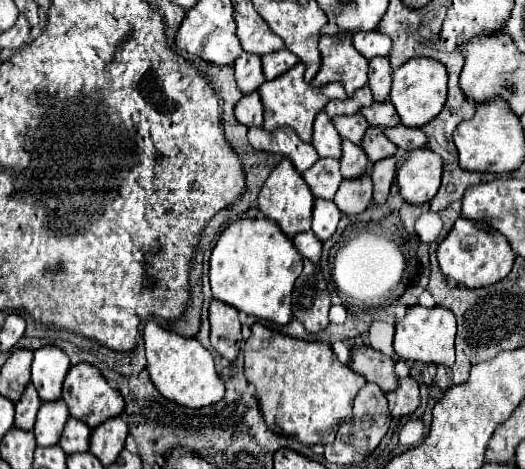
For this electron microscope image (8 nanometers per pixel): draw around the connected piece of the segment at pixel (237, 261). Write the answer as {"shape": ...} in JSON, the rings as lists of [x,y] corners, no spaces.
{"shape":[[[268,218],[262,220],[236,220],[232,222],[216,242],[210,256],[210,286],[216,300],[234,306],[250,316],[270,320],[276,324],[288,324],[292,320],[292,288],[302,272],[302,256],[294,250],[292,240],[274,226]]]}

